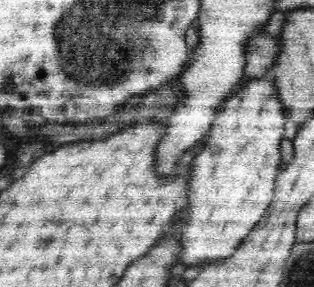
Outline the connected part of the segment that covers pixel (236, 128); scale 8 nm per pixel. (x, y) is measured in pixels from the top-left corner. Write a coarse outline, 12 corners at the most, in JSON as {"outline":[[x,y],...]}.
{"outline":[[248,78],[196,156],[178,263],[226,260],[272,203],[285,133]]}

